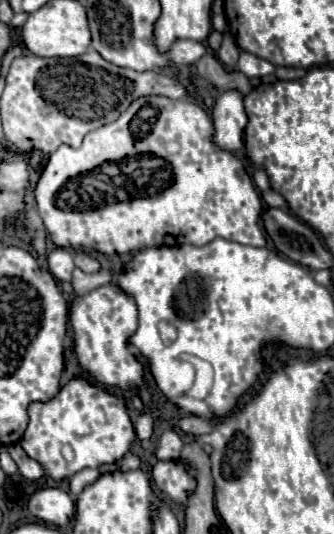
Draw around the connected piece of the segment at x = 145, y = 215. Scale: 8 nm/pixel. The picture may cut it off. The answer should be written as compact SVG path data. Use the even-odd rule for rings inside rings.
M143 96L139 100L135 100L115 122L105 124L97 130L91 130L83 144L79 148L71 148L71 146L61 146L55 154L51 154L45 162L45 166L41 168L39 180L35 184L35 202L37 202L37 212L43 218L43 224L47 228L49 238L53 240L55 246L59 248L73 248L73 250L95 250L101 254L127 254L127 252L137 252L143 248L151 248L151 246L173 246L173 244L193 244L193 246L205 246L209 244L213 238L225 238L225 240L233 240L239 244L249 244L249 246L265 246L265 236L263 230L259 228L259 218L261 218L261 196L255 190L243 162L239 158L235 158L231 152L227 150L219 150L217 146L213 146L211 142L213 136L213 124L209 120L209 116L193 102L185 102L185 100L171 100L165 96ZM103 164L115 164L119 170L117 176L97 176L97 170Z

